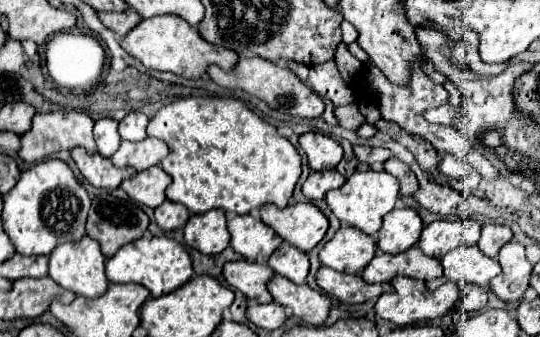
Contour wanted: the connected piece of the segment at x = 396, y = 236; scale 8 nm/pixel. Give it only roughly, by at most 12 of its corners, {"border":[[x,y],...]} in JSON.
{"border":[[394,208],[376,232],[386,254],[418,242],[422,220],[414,208]]}

